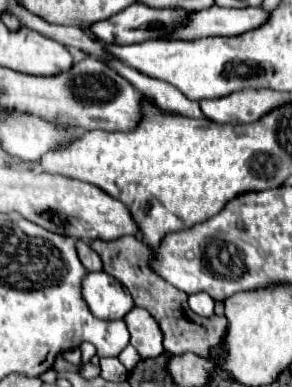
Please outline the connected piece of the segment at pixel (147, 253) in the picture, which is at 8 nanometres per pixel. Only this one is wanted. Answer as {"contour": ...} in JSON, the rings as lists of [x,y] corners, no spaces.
{"contour":[[[125,235],[115,241],[95,239],[91,243],[91,247],[85,241],[77,241],[75,247],[77,247],[77,255],[87,271],[101,271],[101,261],[103,261],[103,271],[109,273],[111,277],[115,277],[131,293],[137,307],[155,309],[155,317],[167,317],[167,351],[171,355],[191,351],[191,353],[209,357],[209,349],[221,345],[223,333],[227,327],[227,319],[223,315],[215,315],[215,313],[211,317],[201,317],[201,315],[193,313],[187,303],[187,293],[183,293],[177,287],[173,287],[171,283],[167,283],[163,277],[159,277],[151,269],[149,263],[155,259],[155,253],[149,249],[149,245],[145,245],[143,241],[139,241],[133,235]]]}

